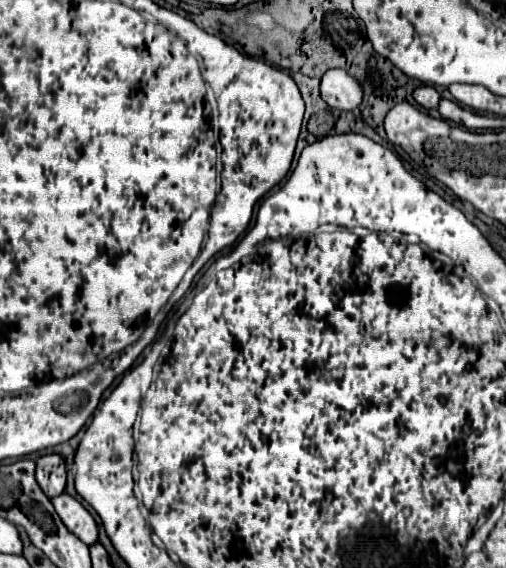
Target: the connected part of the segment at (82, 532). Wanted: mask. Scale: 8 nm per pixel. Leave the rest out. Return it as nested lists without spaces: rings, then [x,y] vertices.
[[[63,492],[61,496],[51,498],[59,518],[63,520],[63,524],[85,544],[93,544],[97,542],[97,524],[93,520],[93,516],[67,492]]]

